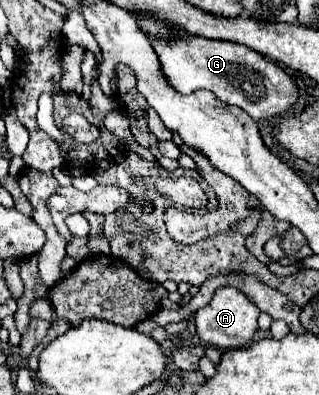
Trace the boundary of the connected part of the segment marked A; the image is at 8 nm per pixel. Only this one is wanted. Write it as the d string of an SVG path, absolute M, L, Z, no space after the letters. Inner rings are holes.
M224 286L214 292L212 302L206 308L200 308L194 314L194 324L202 342L218 346L220 350L230 350L230 348L242 348L250 344L254 332L258 330L258 316L260 316L260 310L256 308L254 302L242 296L240 290L232 286Z

